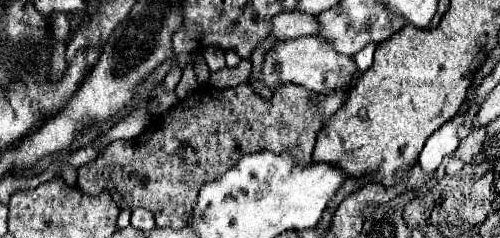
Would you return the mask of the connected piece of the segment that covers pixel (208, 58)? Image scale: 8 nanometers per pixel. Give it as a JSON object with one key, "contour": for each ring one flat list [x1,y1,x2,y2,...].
{"contour":[[208,47,203,56,211,73,217,72,226,66,225,54,220,49]]}

